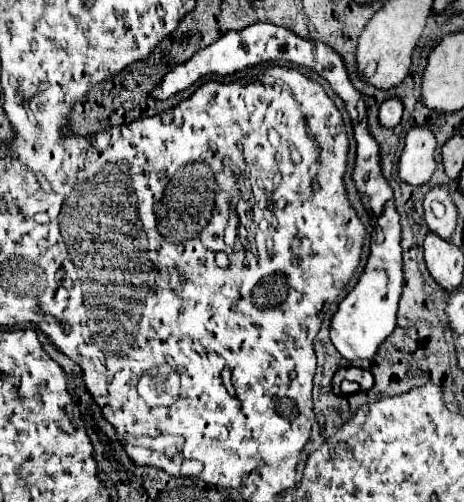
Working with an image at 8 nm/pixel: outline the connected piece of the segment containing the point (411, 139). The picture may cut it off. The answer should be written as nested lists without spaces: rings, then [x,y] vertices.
[[[415,125],[405,137],[405,149],[399,159],[399,177],[411,185],[423,185],[431,179],[435,163],[437,139],[429,125]]]

